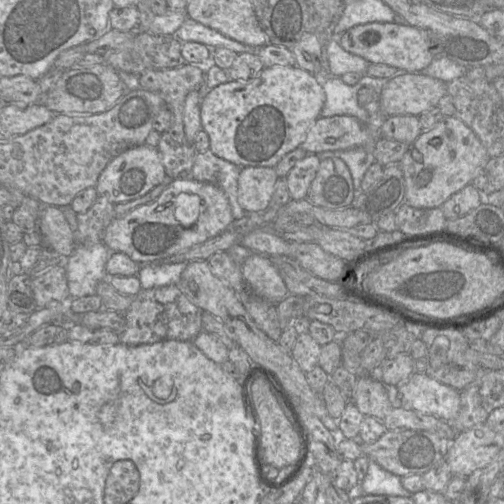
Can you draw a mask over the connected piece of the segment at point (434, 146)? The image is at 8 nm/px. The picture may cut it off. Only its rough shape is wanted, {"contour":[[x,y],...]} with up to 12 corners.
{"contour":[[458,118],[423,131],[397,163],[404,203],[440,207],[489,159]]}

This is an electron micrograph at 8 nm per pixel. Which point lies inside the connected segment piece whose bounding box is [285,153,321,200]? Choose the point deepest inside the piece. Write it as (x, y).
(300, 177)

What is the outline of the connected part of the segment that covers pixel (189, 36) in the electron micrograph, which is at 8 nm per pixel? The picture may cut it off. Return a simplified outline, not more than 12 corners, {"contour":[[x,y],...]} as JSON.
{"contour":[[189,17],[174,33],[182,43],[198,42],[238,53],[255,52]]}

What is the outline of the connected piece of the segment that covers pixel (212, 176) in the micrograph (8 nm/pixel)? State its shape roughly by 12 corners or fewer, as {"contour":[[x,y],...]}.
{"contour":[[198,152],[193,179],[213,184],[227,195],[235,220],[247,212],[237,200],[241,168]]}

